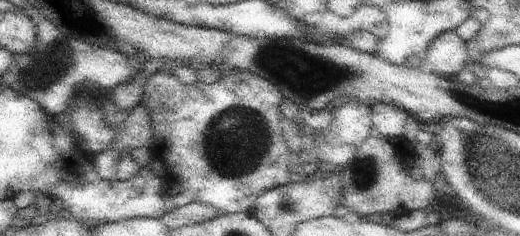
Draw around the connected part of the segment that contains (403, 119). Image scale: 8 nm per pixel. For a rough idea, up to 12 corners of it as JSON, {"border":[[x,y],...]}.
{"border":[[395,103],[372,106],[384,137],[403,135],[409,115]]}

